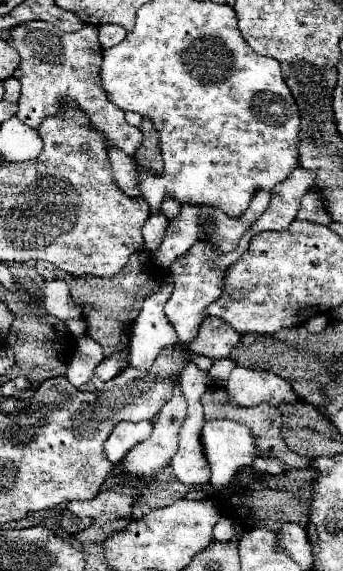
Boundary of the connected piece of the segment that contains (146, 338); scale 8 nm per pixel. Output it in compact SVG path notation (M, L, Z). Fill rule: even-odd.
M167 274L167 282L163 280L155 288L155 292L145 298L137 320L133 322L129 366L149 368L163 348L169 348L177 342L177 334L163 312L163 306L171 298L171 292L173 282Z

